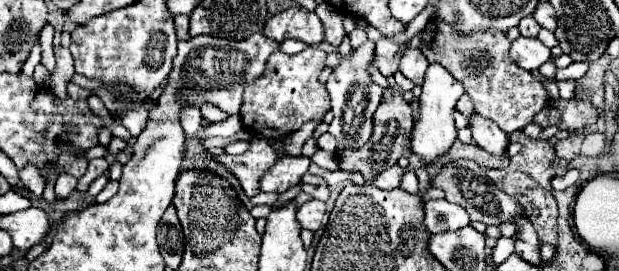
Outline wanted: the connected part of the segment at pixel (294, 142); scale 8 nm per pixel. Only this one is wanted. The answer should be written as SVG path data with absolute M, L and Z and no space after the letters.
M308 121L306 125L300 127L298 133L292 133L284 143L282 143L282 149L286 155L292 155L292 157L298 157L302 155L302 145L312 137L314 133L314 127L318 125L318 121Z

